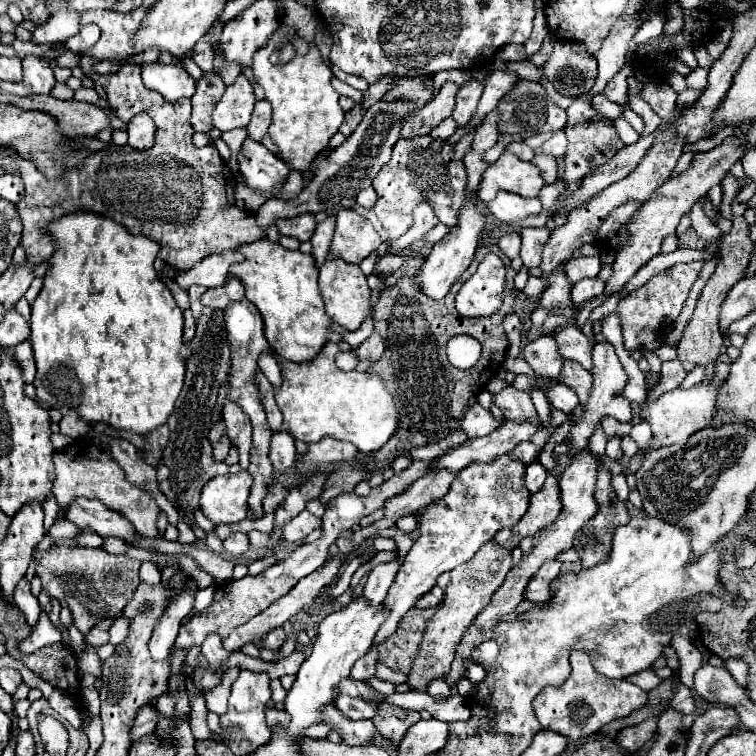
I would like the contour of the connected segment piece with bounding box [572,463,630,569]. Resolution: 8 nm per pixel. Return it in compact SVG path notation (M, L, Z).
M600 463L598 481L596 481L596 493L594 493L594 497L596 497L596 501L598 501L598 513L596 513L592 519L588 519L588 521L584 523L584 527L576 533L574 543L572 543L572 547L574 547L574 549L578 551L578 555L580 555L580 561L582 561L582 567L584 567L584 569L590 569L590 567L594 567L594 565L598 565L598 563L602 563L602 561L606 561L606 559L610 557L612 537L614 537L616 527L626 525L626 523L630 521L630 515L628 515L628 511L626 511L626 505L624 505L622 501L618 501L614 489L612 489L612 485L610 485L610 477L612 477L612 475L610 475L610 471L606 469L606 465Z

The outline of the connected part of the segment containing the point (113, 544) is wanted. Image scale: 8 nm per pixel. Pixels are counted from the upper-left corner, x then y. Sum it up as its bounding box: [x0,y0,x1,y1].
[103,537,130,555]

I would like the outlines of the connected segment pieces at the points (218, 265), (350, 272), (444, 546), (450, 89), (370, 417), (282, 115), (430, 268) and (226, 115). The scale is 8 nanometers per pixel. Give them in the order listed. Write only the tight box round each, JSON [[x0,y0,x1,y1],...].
[[176,249,242,291],[320,255,372,331],[376,455,530,643],[400,83,460,139],[274,341,398,455],[252,25,344,173],[416,199,484,301],[214,73,254,131]]

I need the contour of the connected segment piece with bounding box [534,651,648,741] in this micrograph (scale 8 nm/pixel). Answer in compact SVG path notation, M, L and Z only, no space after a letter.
M574 651L570 655L570 667L572 667L570 677L560 687L546 687L534 699L534 711L536 711L538 721L546 729L558 731L560 735L568 737L570 741L598 733L600 727L604 727L606 723L628 717L632 711L642 709L648 701L648 693L642 691L638 685L628 683L626 679L602 677L590 665L590 657L586 657L586 653L582 653L582 651Z

